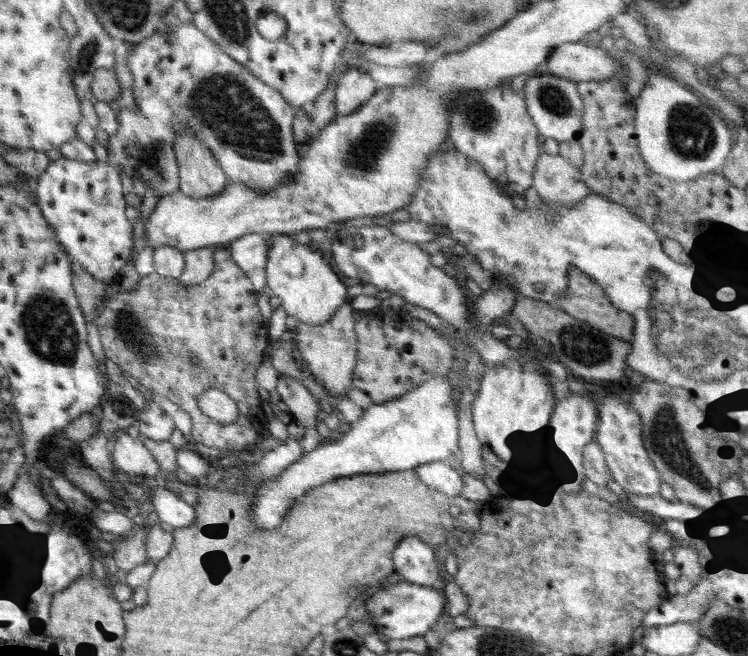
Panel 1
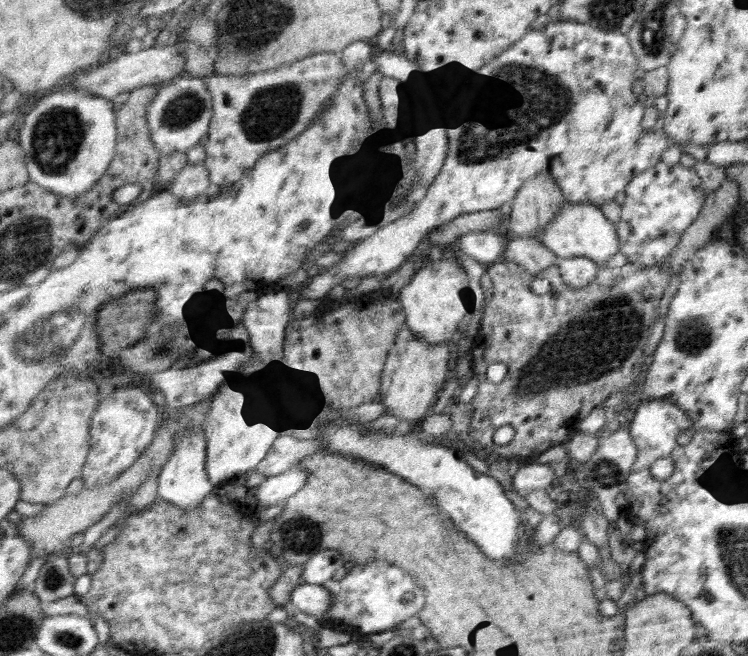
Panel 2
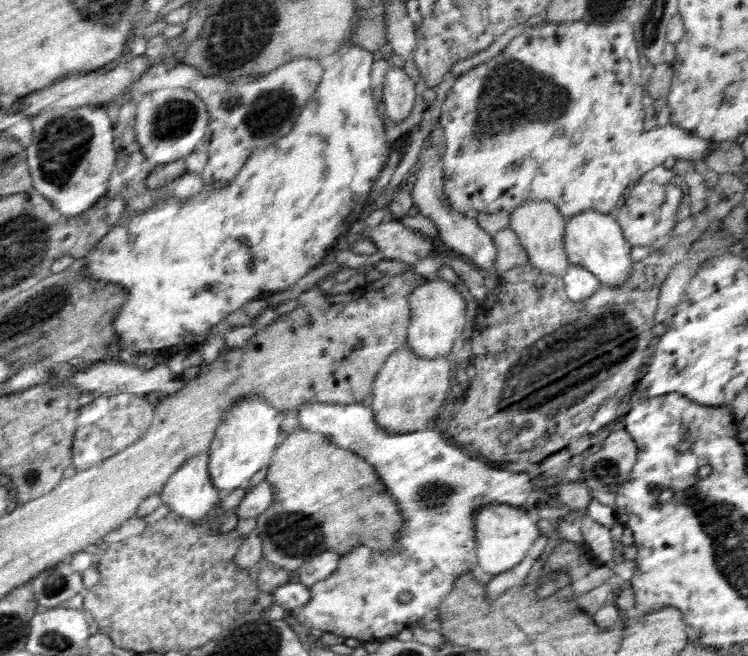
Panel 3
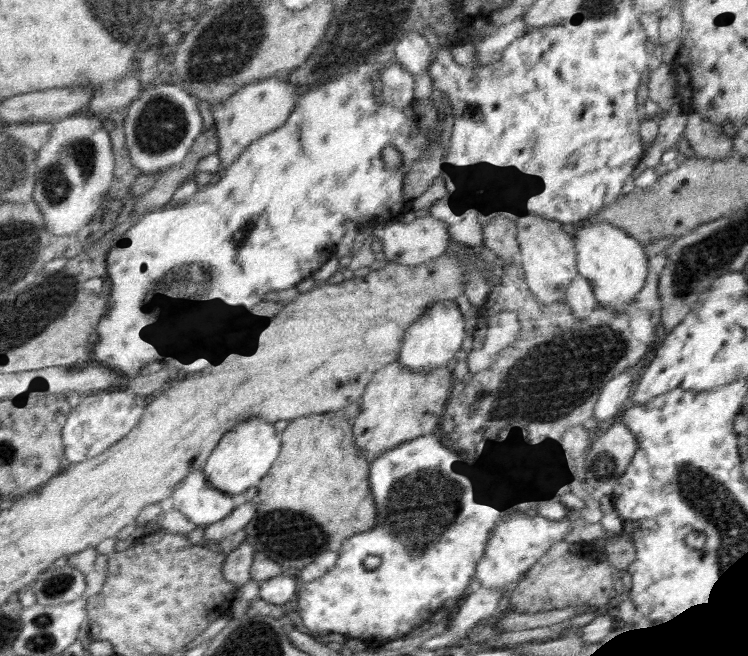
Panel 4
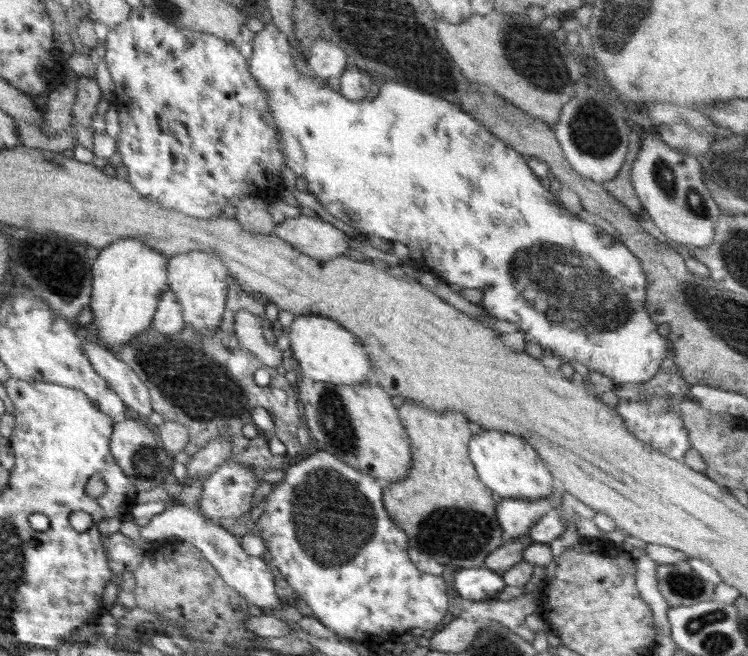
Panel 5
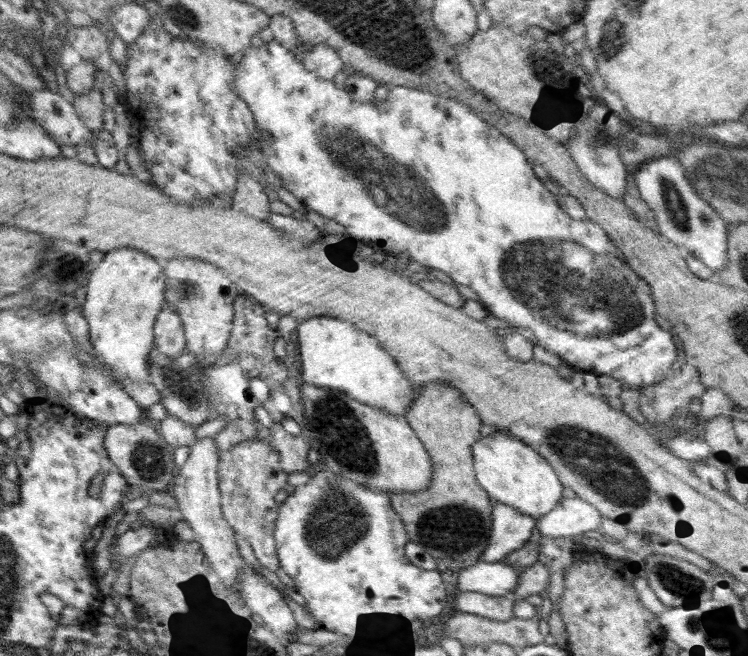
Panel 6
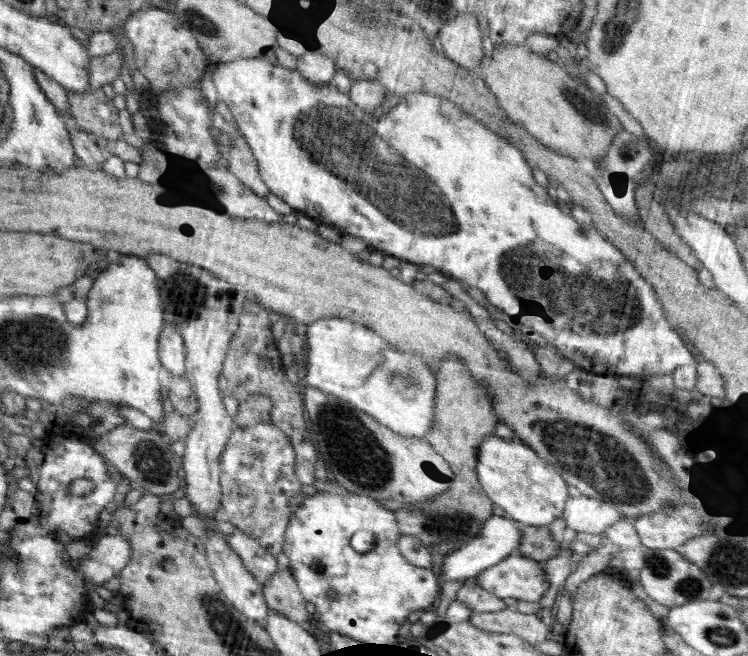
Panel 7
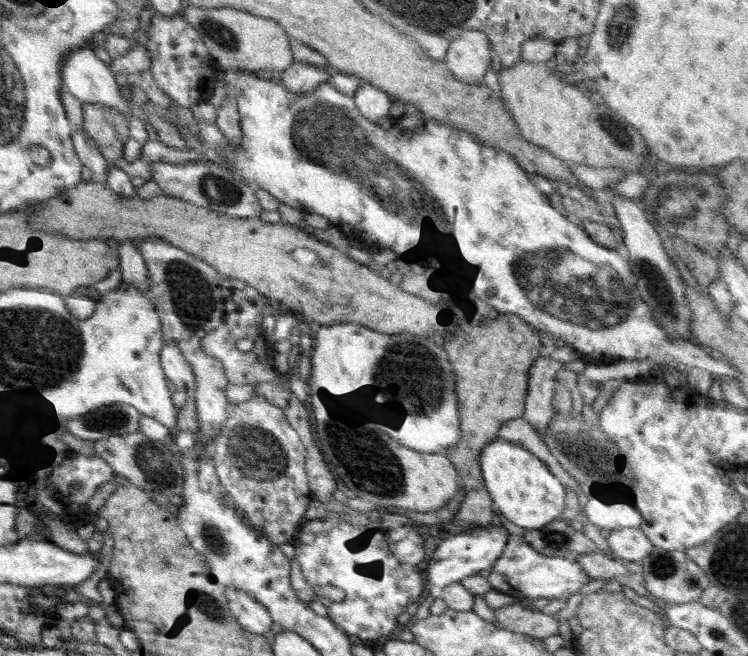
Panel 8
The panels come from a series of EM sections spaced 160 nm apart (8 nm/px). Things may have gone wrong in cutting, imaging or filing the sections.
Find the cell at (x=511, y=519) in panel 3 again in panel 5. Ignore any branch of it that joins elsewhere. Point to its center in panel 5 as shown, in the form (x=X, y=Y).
(x=250, y=575)

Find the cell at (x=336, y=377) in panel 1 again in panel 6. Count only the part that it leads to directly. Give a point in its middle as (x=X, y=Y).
(x=379, y=449)

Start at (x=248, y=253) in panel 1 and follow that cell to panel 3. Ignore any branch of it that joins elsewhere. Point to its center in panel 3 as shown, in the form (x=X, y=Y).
(x=474, y=245)

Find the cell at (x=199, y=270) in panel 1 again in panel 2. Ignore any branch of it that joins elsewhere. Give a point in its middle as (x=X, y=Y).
(x=530, y=254)

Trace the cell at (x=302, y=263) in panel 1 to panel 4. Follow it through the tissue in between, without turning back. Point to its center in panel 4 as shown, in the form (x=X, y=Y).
(x=427, y=345)

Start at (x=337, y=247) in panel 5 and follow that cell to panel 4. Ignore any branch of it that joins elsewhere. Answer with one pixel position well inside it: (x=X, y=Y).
(x=409, y=242)

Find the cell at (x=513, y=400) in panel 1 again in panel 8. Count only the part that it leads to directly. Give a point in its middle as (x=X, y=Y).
(x=522, y=488)

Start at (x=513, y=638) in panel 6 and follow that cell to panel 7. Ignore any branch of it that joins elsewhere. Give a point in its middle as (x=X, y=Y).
(x=532, y=629)

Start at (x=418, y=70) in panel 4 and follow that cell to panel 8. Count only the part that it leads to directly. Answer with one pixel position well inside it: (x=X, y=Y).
(x=299, y=77)

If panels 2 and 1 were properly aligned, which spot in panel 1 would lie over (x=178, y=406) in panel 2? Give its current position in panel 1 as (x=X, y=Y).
(x=569, y=406)

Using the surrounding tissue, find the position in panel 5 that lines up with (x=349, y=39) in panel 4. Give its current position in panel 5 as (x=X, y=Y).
(x=398, y=39)

